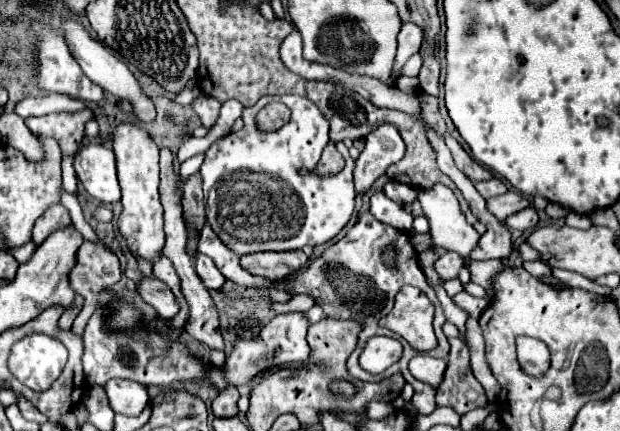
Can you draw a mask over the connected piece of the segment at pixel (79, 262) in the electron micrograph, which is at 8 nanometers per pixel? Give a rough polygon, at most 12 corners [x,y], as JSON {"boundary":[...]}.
{"boundary":[[83,242],[69,272],[85,298],[73,322],[83,334],[103,290],[121,280],[119,258],[101,244]]}

